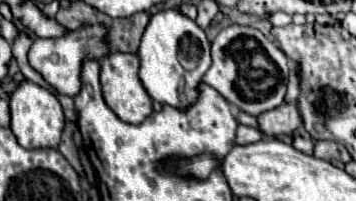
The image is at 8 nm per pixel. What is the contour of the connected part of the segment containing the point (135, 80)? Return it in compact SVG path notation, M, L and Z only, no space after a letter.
M109 52L101 60L101 88L103 88L103 98L107 106L125 122L129 124L141 124L151 112L153 112L153 100L145 92L139 76L139 58L135 54L125 54L125 52Z

